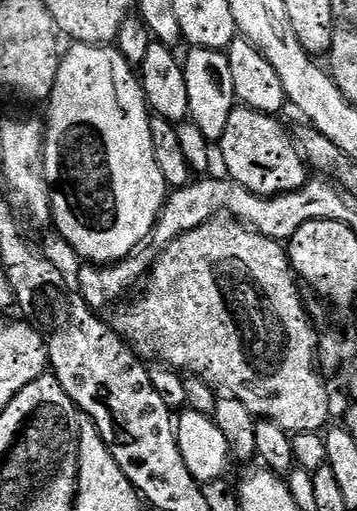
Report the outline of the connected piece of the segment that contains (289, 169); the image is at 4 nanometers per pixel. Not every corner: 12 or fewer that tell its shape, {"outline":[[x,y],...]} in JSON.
{"outline":[[236,107],[220,142],[229,180],[257,197],[308,180],[298,142]]}

